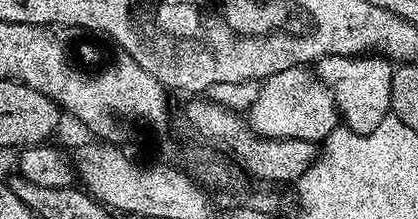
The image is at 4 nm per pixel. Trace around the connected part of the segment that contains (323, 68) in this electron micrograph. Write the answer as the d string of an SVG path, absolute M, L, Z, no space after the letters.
M326 56L317 61L320 78L327 83L339 107L342 123L359 135L367 135L381 125L391 112L393 64L386 56Z

